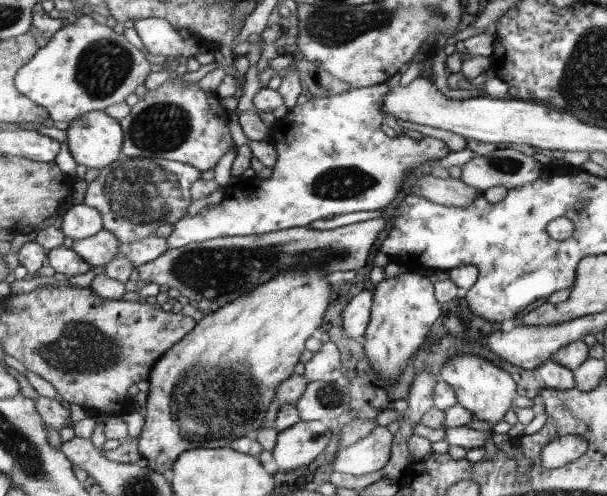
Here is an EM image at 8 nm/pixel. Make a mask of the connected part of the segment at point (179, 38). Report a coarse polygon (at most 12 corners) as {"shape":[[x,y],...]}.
{"shape":[[163,18],[133,23],[151,54],[185,61],[202,51]]}

